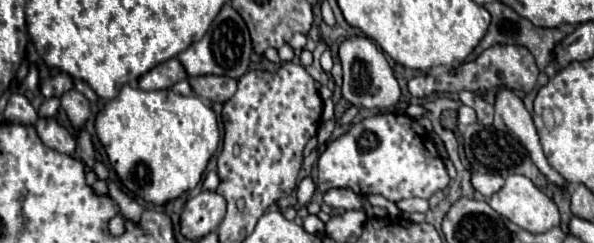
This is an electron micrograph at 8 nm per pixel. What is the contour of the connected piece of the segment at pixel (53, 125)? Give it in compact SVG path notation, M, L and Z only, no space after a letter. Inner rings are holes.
M42 118L42 120L38 120L36 122L36 130L38 130L40 140L48 148L54 148L54 150L58 150L62 154L76 154L76 148L78 148L76 138L56 118Z

